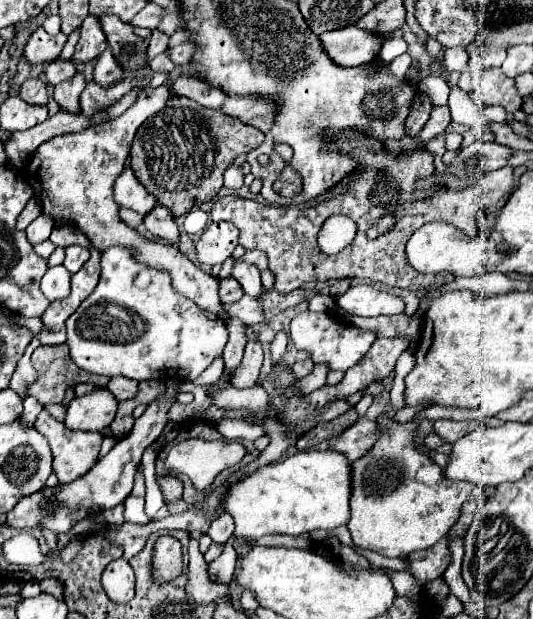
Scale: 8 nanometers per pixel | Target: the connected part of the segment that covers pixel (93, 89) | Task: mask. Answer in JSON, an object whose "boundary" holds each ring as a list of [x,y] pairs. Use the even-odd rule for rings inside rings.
{"boundary":[[[129,76],[129,78],[123,80],[123,84],[115,84],[115,88],[99,88],[95,82],[91,82],[83,90],[81,112],[85,116],[93,116],[101,108],[107,108],[107,106],[113,106],[115,102],[119,102],[137,84],[139,84],[139,76],[135,76],[135,78]]]}

